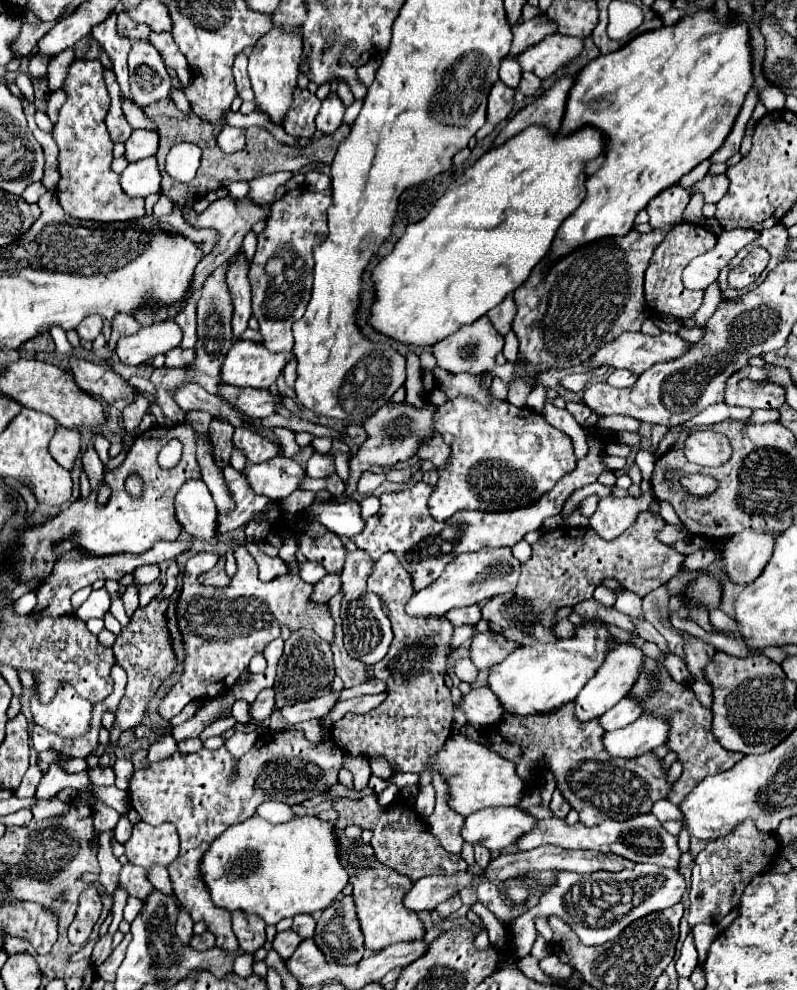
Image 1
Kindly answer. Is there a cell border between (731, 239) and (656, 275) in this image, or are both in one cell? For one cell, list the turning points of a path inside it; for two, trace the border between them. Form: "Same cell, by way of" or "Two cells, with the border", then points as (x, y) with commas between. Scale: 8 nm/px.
Two cells, with the border (692, 291), (683, 286), (683, 270), (691, 260), (711, 250), (717, 243), (718, 237)

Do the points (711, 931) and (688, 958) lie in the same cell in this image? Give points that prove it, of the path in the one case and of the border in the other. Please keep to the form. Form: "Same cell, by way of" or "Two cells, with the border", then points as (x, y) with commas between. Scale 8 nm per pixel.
Two cells, with the border (690, 933), (692, 934), (693, 942), (698, 952), (699, 964)

